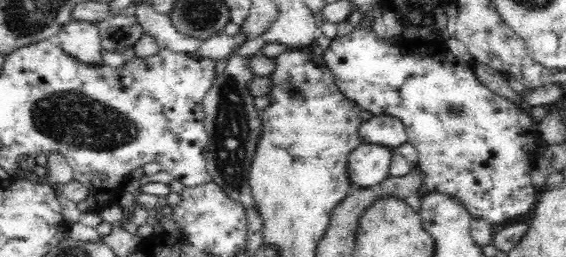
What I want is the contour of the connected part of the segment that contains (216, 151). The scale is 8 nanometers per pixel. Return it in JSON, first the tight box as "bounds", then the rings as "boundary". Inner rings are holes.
{"bounds":[203,55,263,211],"boundary":[[[232,55],[226,62],[225,73],[215,77],[203,98],[203,121],[208,133],[207,170],[211,181],[222,188],[230,199],[242,204],[246,211],[254,206],[249,175],[263,134],[261,111],[254,105],[255,96],[248,91],[248,84],[256,77],[248,67],[250,58],[254,55]]]}

